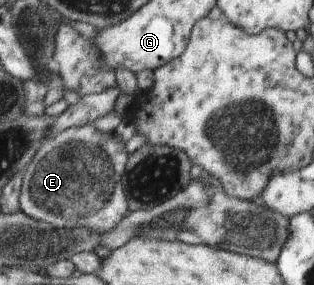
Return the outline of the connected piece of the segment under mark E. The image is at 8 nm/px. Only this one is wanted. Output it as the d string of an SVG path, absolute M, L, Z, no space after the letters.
M92 124L67 129L59 136L48 139L23 175L21 212L58 230L86 228L100 236L110 232L130 213L128 198L121 183L131 155L126 151L125 143L116 132L102 132Z

